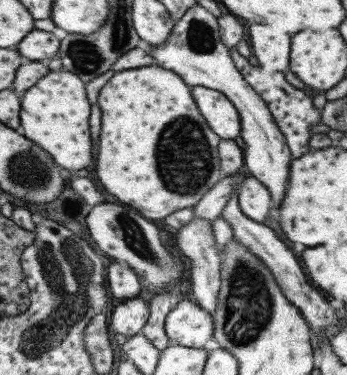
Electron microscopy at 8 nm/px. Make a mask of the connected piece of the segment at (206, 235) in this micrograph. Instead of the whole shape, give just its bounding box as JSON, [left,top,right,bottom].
[177,217,221,317]

